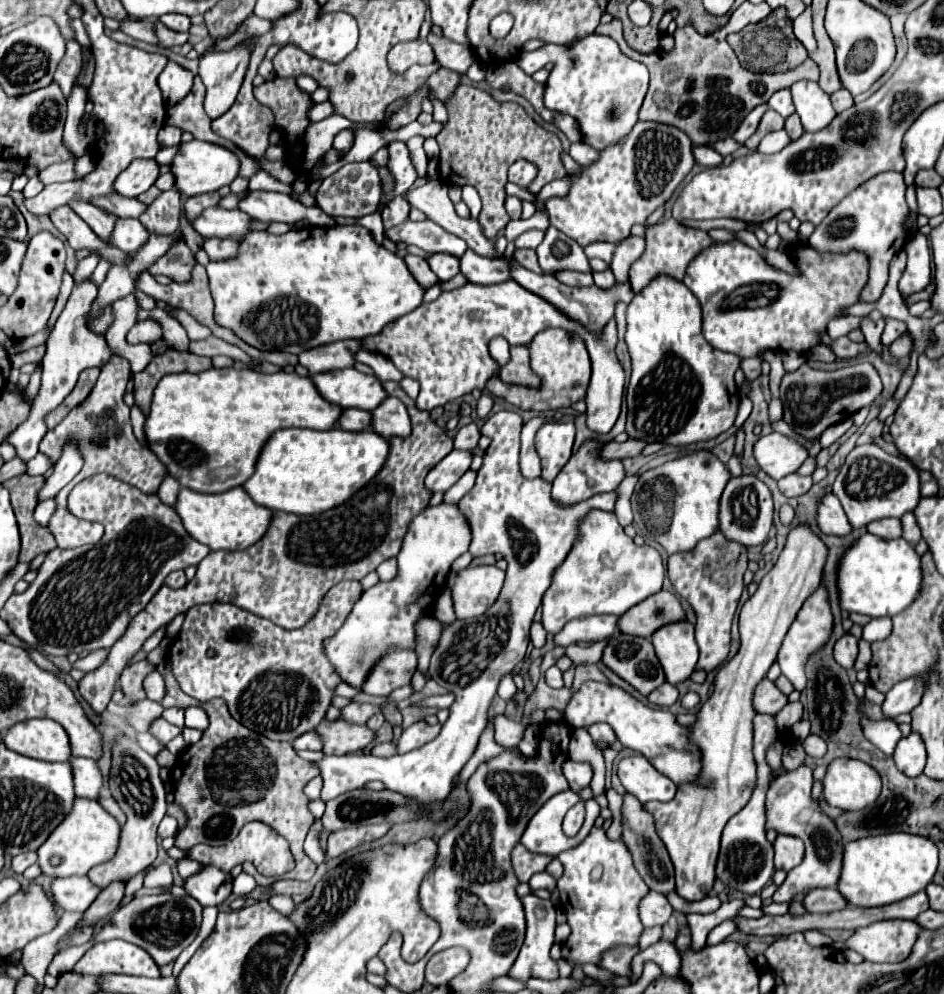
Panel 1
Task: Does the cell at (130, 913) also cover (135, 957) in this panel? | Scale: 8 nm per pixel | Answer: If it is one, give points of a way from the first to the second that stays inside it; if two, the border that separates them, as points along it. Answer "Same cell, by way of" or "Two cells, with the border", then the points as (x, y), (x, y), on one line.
Two cells, with the border (81, 960), (86, 951), (94, 948), (97, 944), (119, 939), (143, 948), (157, 963), (157, 966), (160, 967)

